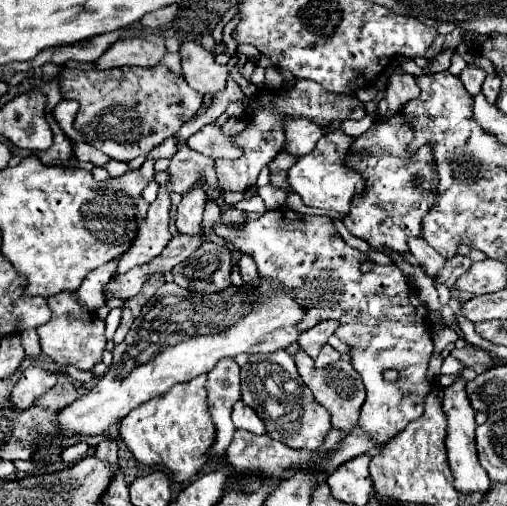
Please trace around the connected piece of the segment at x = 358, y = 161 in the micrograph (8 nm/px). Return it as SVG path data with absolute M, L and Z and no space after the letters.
M396 112L388 120L374 120L370 130L354 138L352 148L346 156L348 168L360 172L360 176L364 178L364 192L352 198L350 212L344 214L342 222L354 236L366 240L370 248L384 250L386 254L408 252L408 238L420 236L420 224L428 214L428 208L432 208L432 202L436 202L436 170L432 170L432 150L428 148L428 144L424 144L420 152L408 152L410 142L412 124L408 124L408 120L404 120L400 112Z

